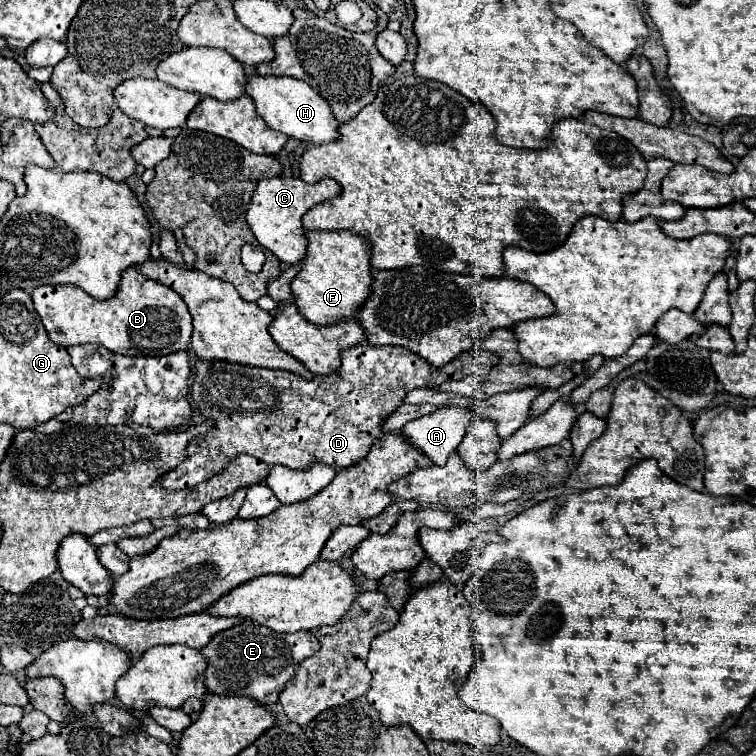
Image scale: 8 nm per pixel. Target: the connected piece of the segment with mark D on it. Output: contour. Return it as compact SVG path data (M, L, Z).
M362 344L356 348L348 348L342 352L342 366L338 374L314 376L312 380L304 380L298 374L280 372L280 370L264 370L252 366L232 366L230 362L198 362L194 358L194 384L192 384L192 402L200 410L204 418L212 418L216 422L214 430L188 446L188 458L176 470L164 474L162 486L170 490L192 488L216 474L220 474L236 456L252 454L254 458L266 462L268 466L282 464L292 470L308 470L308 466L316 462L324 462L332 468L350 468L358 464L370 452L370 446L382 438L382 422L396 412L404 404L404 396L416 388L438 386L446 380L460 380L472 374L484 376L496 366L500 356L476 346L454 362L442 368L434 368L432 364L420 358L418 354L402 348L402 346L372 346Z

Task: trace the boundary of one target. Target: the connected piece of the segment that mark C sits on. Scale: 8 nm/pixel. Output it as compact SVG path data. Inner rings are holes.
M276 176L270 180L260 180L256 186L256 194L252 196L250 210L246 214L248 226L254 232L256 240L268 248L280 262L286 264L298 264L306 256L308 248L308 238L304 232L302 216L316 204L322 204L326 200L332 200L342 194L340 184L332 178L324 178L316 184L308 184L302 178L286 178L286 176Z

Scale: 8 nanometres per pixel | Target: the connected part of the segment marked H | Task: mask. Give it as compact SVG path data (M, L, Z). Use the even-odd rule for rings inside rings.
M252 76L246 84L246 94L254 100L258 114L264 118L264 122L278 132L288 134L290 138L310 142L310 144L326 144L336 142L340 138L340 122L336 120L330 104L314 92L306 82L300 82L296 78L264 78L264 76Z

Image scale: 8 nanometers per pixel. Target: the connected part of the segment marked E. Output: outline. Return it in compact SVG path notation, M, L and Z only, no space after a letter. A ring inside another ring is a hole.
M244 622L240 626L220 632L208 646L200 652L208 658L206 686L212 694L226 696L248 696L264 706L278 702L278 694L284 686L296 676L296 666L316 654L320 642L312 632L294 632L294 634L276 634L274 630Z

